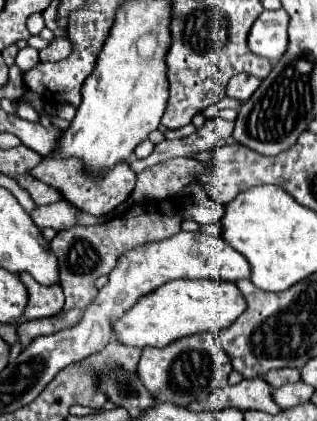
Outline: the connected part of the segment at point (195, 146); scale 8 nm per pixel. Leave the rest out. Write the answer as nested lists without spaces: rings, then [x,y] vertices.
[[[221,117],[207,119],[205,125],[189,137],[175,139],[175,141],[169,141],[169,139],[161,141],[159,145],[155,145],[155,151],[147,159],[133,157],[129,161],[129,167],[135,173],[139,173],[139,171],[145,171],[147,167],[153,167],[153,165],[173,159],[173,157],[189,157],[189,155],[195,155],[201,151],[211,151],[219,139],[231,137],[231,133],[233,133],[233,123],[229,123]]]

